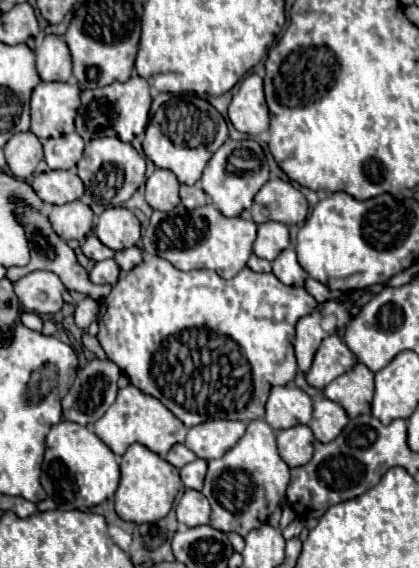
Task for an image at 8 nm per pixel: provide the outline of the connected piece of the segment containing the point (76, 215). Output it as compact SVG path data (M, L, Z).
M72 201L64 205L54 205L48 209L48 217L52 221L54 231L64 239L82 241L92 231L94 213L82 201Z

